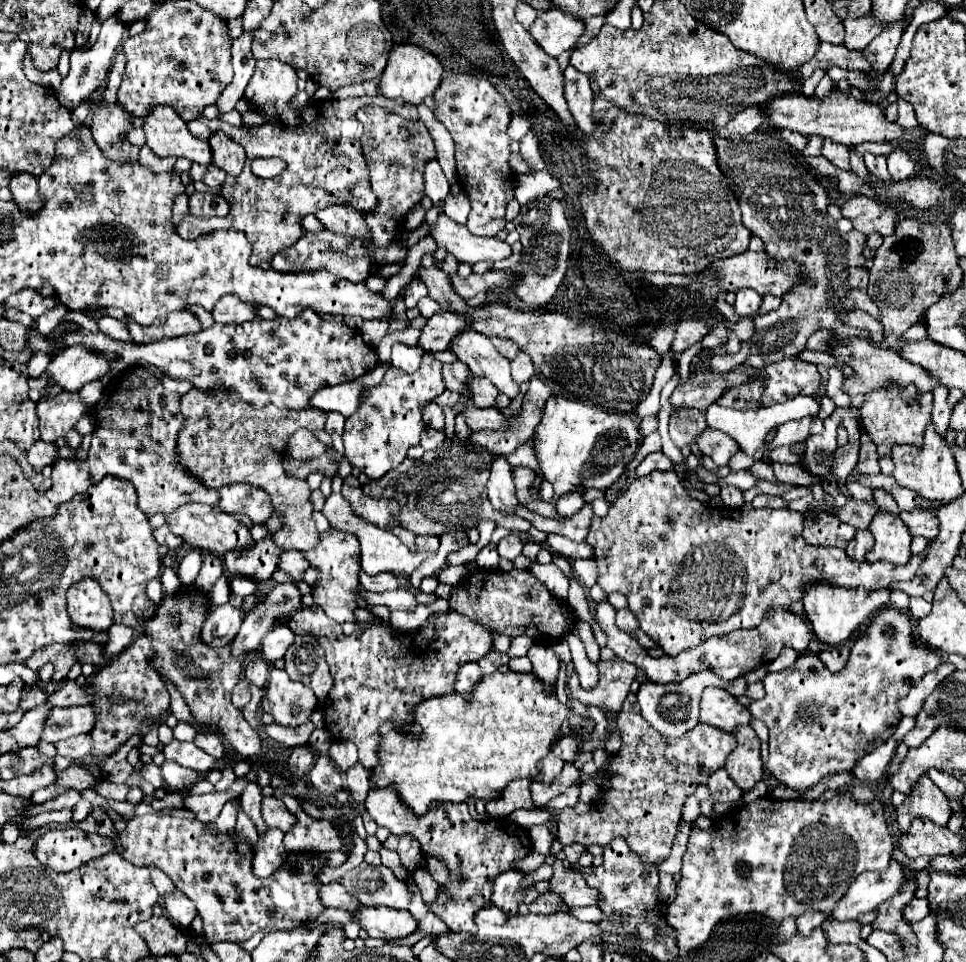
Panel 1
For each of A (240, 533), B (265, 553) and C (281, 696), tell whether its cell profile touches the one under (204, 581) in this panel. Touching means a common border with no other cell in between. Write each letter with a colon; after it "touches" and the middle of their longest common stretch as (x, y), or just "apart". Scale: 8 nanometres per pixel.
A: touches (213, 554)
B: touches (224, 564)
C: apart

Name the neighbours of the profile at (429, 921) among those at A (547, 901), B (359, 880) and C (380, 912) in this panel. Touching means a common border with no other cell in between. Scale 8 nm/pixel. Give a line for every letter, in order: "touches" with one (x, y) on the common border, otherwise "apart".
A: apart
B: touches (411, 896)
C: touches (414, 931)

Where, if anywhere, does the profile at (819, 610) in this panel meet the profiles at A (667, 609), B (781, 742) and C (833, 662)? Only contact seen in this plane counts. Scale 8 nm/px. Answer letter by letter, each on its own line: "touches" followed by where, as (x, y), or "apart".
A: touches (840, 586)
B: touches (874, 616)
C: touches (838, 644)

